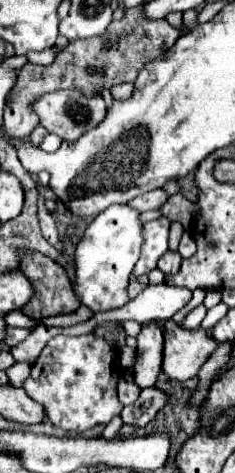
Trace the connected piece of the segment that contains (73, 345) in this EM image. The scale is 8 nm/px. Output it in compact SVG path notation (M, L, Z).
M57 334L47 342L39 358L31 366L29 378L23 382L23 390L45 408L47 420L63 430L85 432L93 426L107 424L123 410L117 396L117 384L121 378L119 352L97 334L67 336Z

